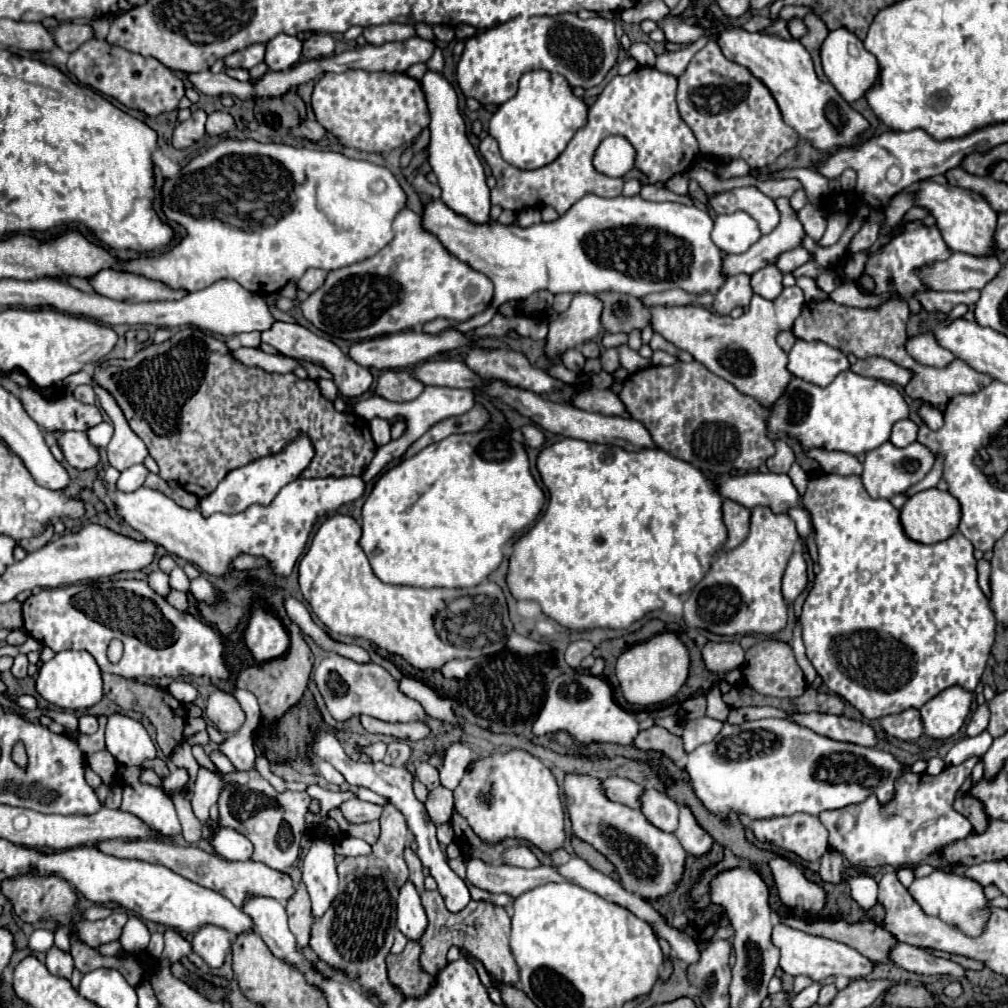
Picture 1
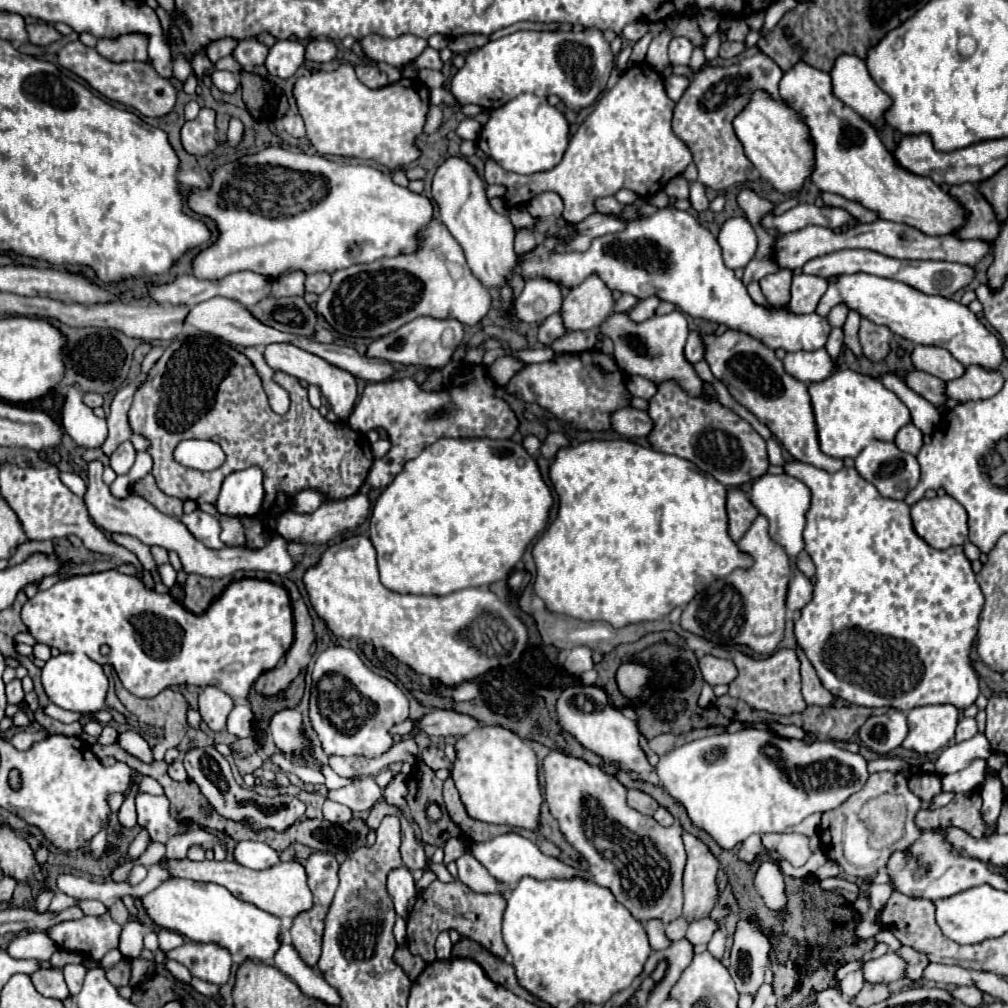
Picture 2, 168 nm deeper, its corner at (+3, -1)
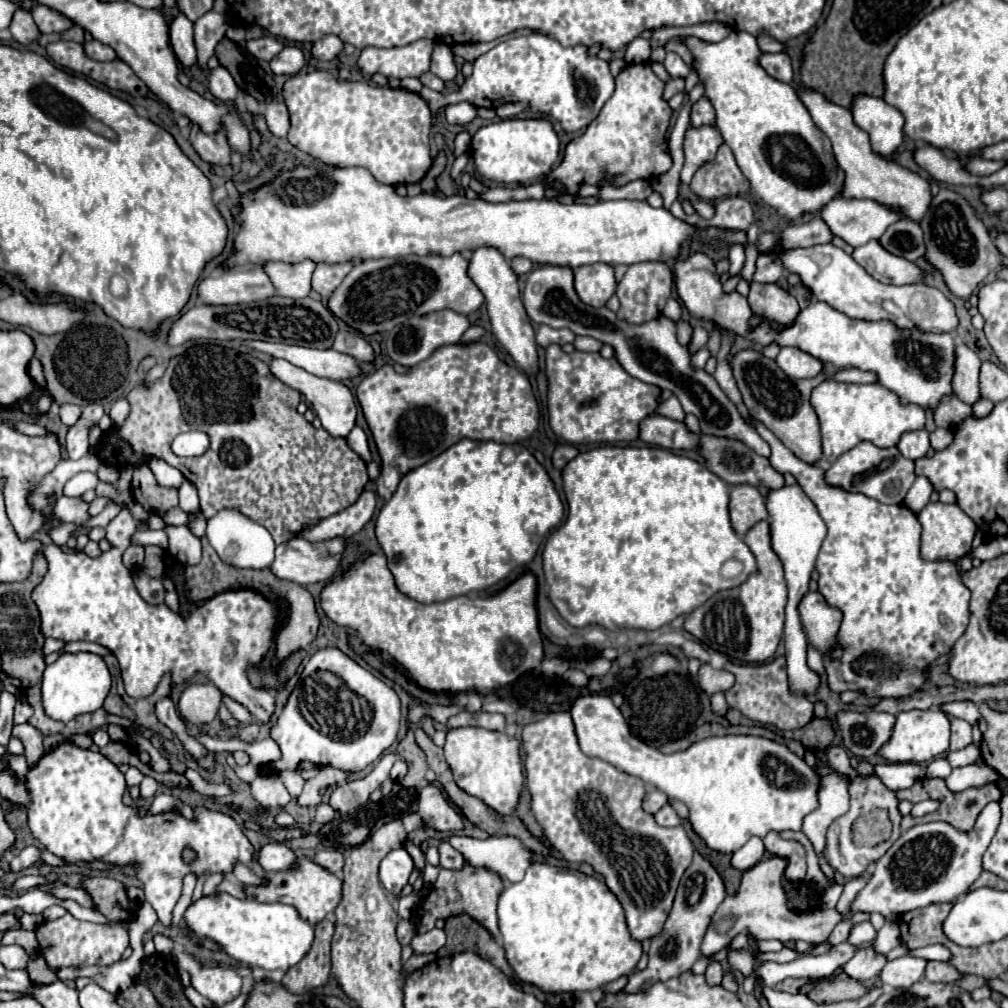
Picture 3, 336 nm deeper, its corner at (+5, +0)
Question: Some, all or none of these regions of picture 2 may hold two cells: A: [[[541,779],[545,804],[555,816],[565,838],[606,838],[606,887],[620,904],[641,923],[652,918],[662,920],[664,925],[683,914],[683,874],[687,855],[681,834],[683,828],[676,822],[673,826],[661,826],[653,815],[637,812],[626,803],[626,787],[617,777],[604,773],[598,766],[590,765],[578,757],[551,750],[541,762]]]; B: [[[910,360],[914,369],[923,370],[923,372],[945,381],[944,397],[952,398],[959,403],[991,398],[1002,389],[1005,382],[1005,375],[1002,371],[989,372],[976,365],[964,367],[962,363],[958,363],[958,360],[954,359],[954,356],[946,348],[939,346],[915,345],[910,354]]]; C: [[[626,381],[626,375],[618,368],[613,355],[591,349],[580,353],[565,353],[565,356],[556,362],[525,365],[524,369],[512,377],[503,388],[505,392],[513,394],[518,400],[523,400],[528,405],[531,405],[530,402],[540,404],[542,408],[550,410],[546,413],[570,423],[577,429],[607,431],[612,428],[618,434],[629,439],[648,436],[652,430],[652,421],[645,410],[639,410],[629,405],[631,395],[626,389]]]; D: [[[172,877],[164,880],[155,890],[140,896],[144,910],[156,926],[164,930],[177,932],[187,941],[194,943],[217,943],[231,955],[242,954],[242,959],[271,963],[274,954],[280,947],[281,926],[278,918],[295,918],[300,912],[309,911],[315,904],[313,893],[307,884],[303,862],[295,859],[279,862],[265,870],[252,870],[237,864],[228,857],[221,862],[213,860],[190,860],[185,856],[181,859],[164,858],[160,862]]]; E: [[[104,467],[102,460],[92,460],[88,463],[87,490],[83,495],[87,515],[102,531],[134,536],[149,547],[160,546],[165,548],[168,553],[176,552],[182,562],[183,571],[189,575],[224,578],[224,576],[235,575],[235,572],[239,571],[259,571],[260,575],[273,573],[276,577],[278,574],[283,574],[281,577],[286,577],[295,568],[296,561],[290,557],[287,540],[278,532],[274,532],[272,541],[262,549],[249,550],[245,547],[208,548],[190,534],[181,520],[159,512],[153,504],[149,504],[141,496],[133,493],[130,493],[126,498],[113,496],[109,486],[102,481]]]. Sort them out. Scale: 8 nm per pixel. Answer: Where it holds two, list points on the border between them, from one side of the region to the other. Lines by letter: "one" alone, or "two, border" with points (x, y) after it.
A: one
B: two, border (966, 367), (961, 375), (945, 381)
C: two, border (629, 405), (618, 407), (609, 415), (611, 427)
D: two, border (172, 877), (196, 879), (223, 885), (239, 899), (245, 900), (278, 917)
E: one

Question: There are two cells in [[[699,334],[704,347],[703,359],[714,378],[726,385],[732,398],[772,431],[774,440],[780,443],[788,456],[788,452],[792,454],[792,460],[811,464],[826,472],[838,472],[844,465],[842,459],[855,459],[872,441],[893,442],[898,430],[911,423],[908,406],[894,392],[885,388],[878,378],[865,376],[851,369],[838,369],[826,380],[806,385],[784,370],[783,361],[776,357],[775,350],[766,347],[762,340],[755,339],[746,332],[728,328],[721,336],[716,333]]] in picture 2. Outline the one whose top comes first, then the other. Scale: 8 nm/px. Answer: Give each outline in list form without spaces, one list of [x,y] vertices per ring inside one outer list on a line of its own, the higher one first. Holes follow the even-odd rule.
[[[731,328],[723,334],[700,332],[704,360],[716,380],[728,387],[728,392],[736,402],[752,412],[758,420],[772,431],[774,440],[780,443],[786,454],[795,461],[811,464],[826,472],[838,472],[844,462],[822,452],[805,382],[796,380],[784,370],[783,361],[776,357],[775,350],[766,347],[762,340],[747,335],[746,332]]]
[[[838,369],[822,382],[807,385],[820,449],[833,458],[853,458],[872,441],[893,442],[898,430],[911,423],[911,413],[880,379]]]

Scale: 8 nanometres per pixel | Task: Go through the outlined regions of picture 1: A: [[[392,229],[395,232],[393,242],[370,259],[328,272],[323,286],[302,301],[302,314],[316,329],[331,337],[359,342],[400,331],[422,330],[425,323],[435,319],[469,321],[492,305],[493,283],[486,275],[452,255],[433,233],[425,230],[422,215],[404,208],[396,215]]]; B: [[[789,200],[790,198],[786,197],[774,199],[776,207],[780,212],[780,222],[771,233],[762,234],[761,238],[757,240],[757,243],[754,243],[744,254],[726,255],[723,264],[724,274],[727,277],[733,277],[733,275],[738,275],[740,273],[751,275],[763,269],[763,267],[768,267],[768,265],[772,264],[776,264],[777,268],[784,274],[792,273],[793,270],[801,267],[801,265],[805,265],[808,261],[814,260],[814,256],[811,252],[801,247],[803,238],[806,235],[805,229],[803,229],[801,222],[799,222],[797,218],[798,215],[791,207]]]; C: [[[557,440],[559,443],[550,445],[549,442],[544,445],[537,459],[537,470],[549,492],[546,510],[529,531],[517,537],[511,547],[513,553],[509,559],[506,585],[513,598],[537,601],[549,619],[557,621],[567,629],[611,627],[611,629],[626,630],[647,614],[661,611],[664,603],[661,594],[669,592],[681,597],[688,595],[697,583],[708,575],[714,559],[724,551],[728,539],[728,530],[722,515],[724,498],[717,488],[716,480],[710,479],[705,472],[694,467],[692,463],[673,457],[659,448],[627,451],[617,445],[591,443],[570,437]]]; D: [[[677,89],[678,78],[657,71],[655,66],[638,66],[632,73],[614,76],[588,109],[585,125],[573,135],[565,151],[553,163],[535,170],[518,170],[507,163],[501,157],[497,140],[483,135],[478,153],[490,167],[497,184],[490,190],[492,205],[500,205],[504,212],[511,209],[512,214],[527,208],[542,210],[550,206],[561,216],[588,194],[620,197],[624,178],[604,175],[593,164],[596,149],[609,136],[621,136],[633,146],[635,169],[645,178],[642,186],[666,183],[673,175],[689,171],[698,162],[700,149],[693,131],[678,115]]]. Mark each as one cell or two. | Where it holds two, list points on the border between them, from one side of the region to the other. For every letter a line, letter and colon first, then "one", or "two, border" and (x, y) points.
A: one
B: two, border (800, 247), (797, 246), (794, 249), (787, 250), (776, 260), (776, 263)
C: one
D: one

